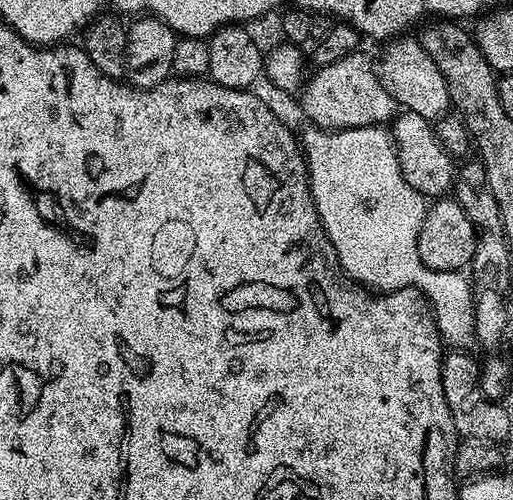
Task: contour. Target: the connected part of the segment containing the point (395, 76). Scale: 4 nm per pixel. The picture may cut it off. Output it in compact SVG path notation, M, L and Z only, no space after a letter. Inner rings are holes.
M403 35L393 38L386 47L387 49L382 53L382 65L380 61L380 76L394 100L405 112L424 115L424 119L432 123L438 121L437 117L445 118L452 109L448 83L444 83L444 75L440 75L440 67L432 63L432 55L424 51L421 40L414 38L413 41L410 35Z

